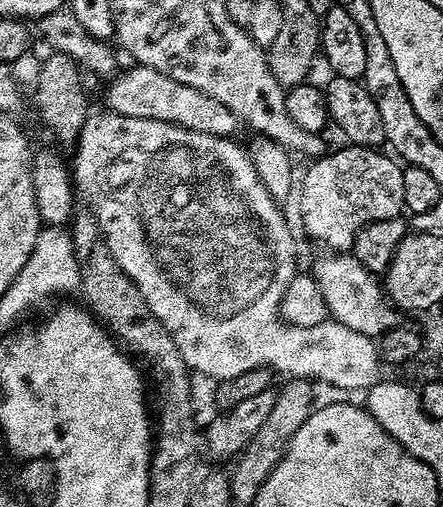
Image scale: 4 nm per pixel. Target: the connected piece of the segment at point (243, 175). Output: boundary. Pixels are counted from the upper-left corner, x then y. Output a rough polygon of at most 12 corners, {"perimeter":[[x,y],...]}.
{"perimeter":[[88,115],[73,182],[192,373],[380,379],[283,318],[295,240],[238,139]]}

